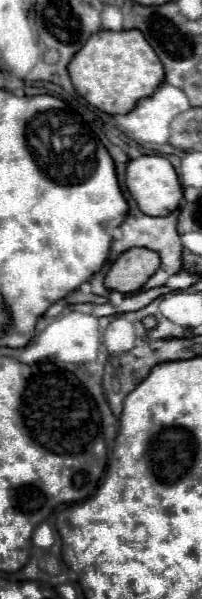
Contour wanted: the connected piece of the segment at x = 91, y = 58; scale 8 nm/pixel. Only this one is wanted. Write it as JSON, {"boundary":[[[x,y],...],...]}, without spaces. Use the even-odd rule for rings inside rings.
{"boundary":[[[100,30],[92,34],[68,64],[68,72],[78,94],[94,108],[112,116],[132,112],[138,100],[152,96],[164,82],[162,62],[156,58],[156,52],[148,46],[140,30]]]}

